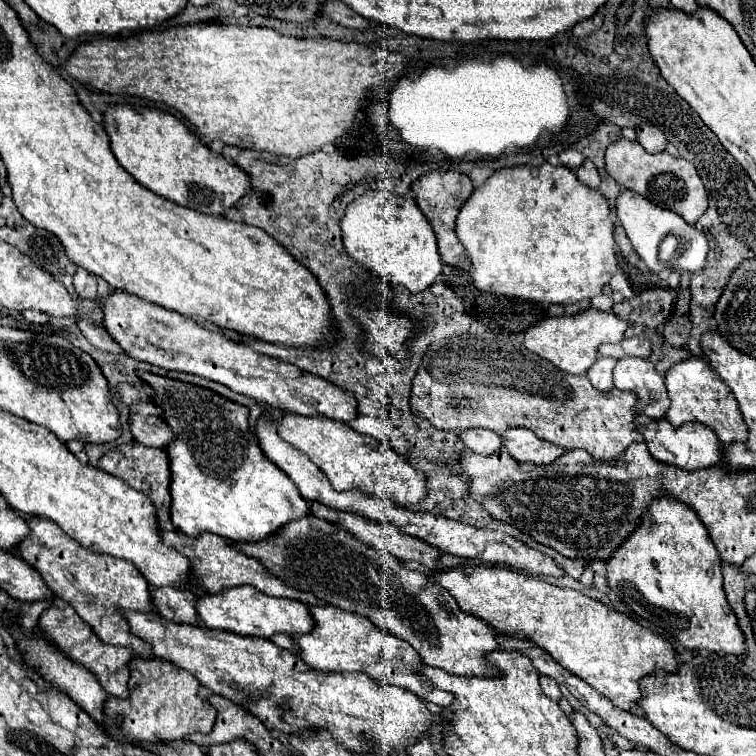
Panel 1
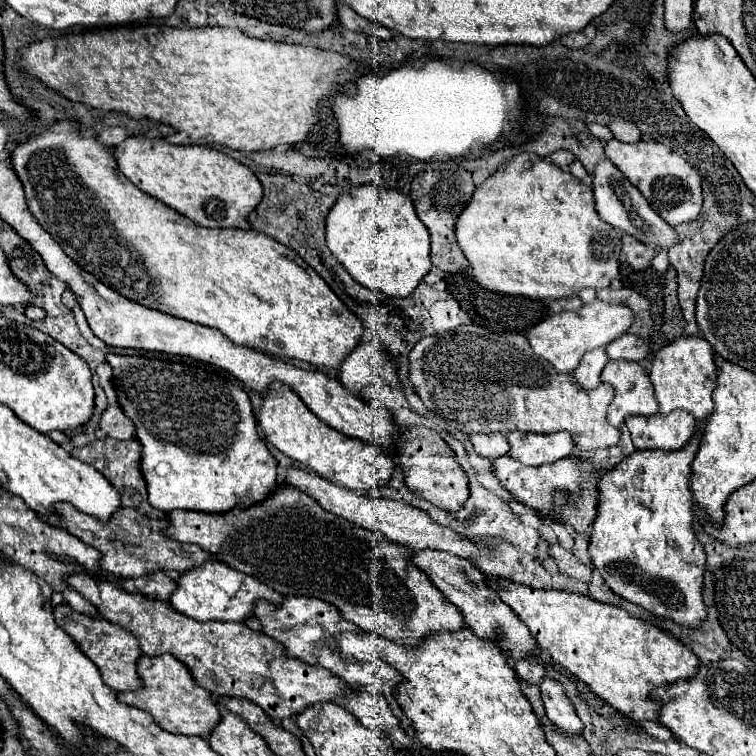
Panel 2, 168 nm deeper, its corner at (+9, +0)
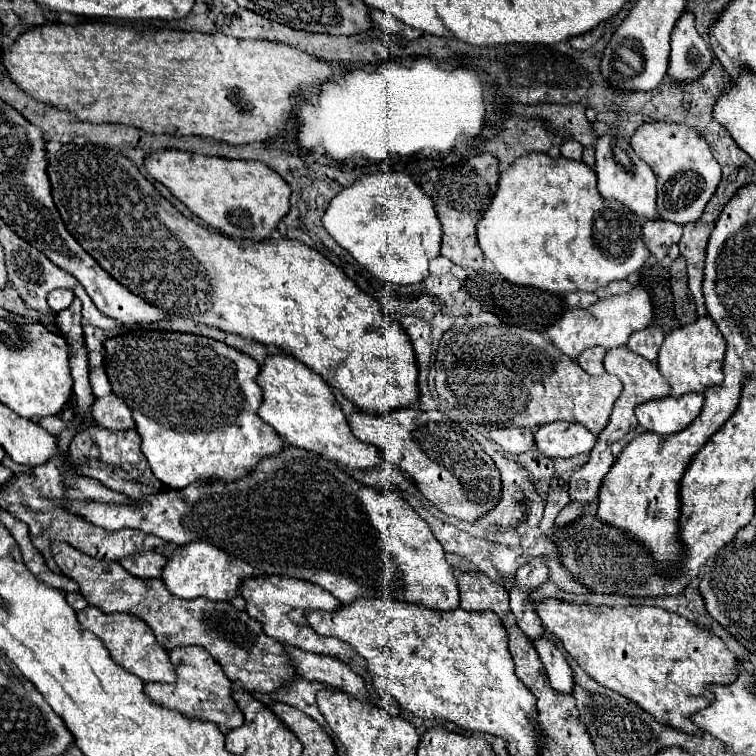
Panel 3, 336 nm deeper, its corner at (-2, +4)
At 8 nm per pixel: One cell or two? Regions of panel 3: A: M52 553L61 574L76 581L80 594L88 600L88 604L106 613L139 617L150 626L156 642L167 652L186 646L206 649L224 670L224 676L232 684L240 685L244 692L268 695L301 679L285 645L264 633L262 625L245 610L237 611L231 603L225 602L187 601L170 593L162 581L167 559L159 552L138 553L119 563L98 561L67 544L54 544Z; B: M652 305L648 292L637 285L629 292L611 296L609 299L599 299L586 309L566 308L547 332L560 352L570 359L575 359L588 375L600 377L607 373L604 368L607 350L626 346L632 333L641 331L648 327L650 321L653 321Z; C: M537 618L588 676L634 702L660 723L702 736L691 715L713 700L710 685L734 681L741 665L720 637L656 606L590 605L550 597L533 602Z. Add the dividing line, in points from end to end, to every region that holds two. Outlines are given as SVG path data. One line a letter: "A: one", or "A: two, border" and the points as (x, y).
A: two, border (117, 563), (121, 564), (138, 578), (161, 578)
B: two, border (606, 350), (600, 345), (586, 348), (577, 359)
C: one

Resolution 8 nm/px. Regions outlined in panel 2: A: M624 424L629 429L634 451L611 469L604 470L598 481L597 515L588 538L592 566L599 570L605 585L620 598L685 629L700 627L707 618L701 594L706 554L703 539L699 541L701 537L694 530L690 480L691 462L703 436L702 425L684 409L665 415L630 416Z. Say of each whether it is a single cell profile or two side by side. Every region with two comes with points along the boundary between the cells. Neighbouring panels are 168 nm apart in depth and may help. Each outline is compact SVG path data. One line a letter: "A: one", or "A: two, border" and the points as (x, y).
A: two, border (698, 423), (689, 441), (683, 447), (677, 448), (674, 451), (634, 449)

